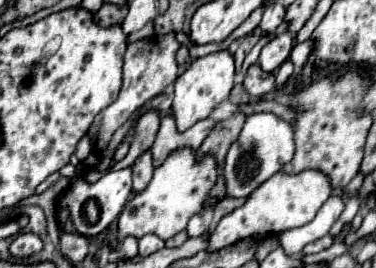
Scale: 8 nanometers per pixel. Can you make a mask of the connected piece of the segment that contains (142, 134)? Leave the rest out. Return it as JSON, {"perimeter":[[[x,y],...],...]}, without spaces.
{"perimeter":[[[146,112],[146,114],[142,114],[142,116],[138,118],[136,134],[134,134],[134,140],[132,140],[132,144],[130,144],[130,150],[128,150],[126,158],[120,160],[120,162],[116,162],[114,168],[116,168],[116,170],[122,170],[122,168],[134,166],[136,158],[138,158],[142,152],[150,150],[150,146],[154,144],[156,134],[158,134],[158,128],[160,128],[160,116],[158,116],[158,112]]]}

